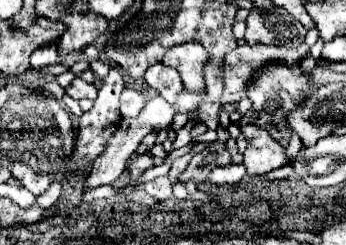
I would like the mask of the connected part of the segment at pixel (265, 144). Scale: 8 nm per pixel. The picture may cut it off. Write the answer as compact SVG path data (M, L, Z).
M246 124L242 132L248 140L248 148L244 152L244 162L242 162L246 166L248 176L266 174L288 162L284 156L284 148L264 128Z

